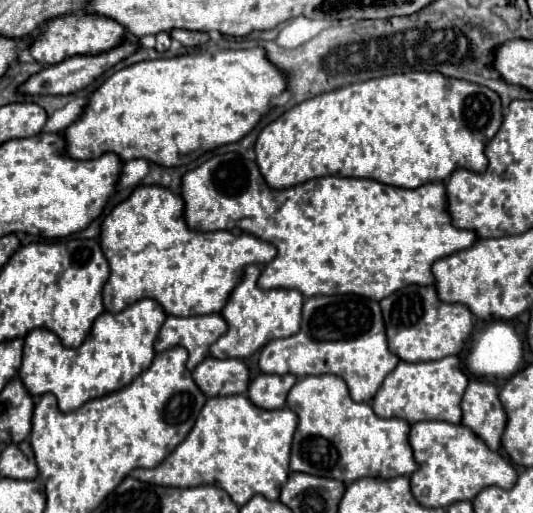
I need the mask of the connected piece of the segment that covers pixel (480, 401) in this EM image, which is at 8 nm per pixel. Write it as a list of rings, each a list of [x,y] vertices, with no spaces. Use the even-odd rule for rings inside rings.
[[[473,379],[463,393],[461,411],[461,423],[465,427],[471,427],[471,431],[475,431],[475,435],[479,435],[479,439],[483,439],[487,447],[491,447],[491,451],[497,451],[507,421],[497,387]]]

